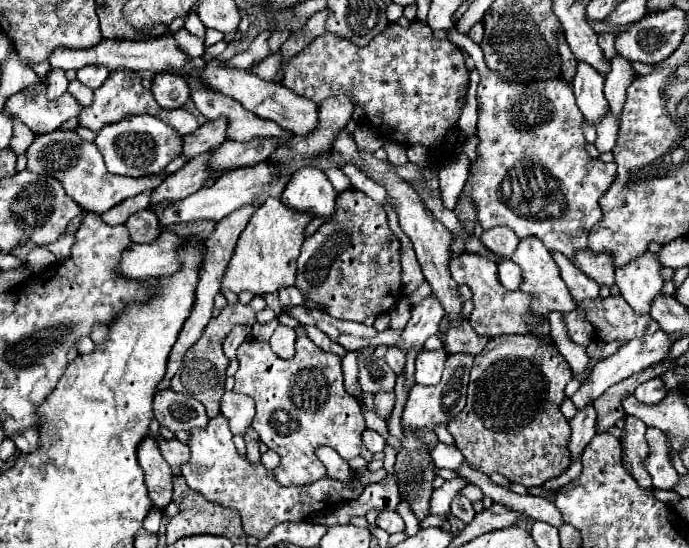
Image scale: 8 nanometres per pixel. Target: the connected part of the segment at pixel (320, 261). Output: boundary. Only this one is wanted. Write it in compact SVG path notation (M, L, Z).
M348 189L336 199L336 215L324 223L302 245L298 257L296 287L308 293L310 301L324 305L324 311L344 321L364 321L366 317L378 317L386 313L400 297L400 241L390 231L384 209L358 189Z

